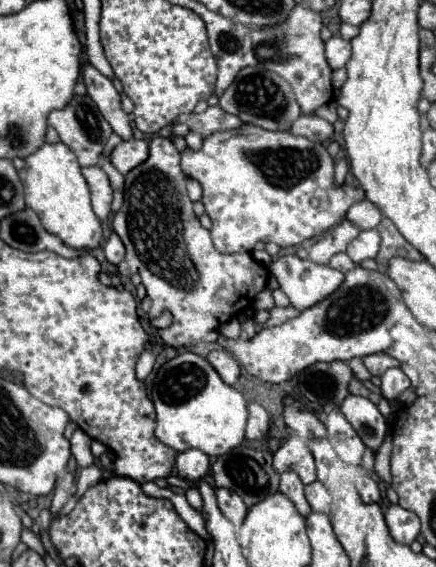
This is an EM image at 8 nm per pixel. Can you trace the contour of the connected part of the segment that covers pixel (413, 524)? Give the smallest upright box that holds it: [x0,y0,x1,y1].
[384,505,420,545]

